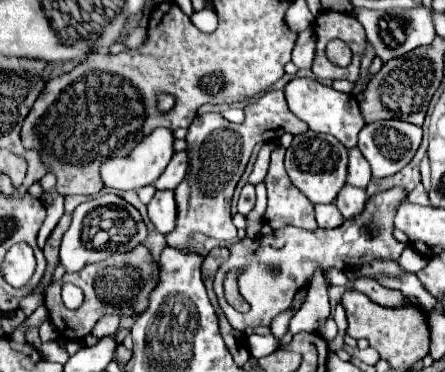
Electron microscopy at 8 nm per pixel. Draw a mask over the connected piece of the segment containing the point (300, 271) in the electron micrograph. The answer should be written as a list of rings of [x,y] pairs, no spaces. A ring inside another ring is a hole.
[[[391,188],[387,192],[379,192],[369,198],[369,204],[361,216],[357,216],[355,220],[345,220],[345,224],[335,230],[317,228],[315,232],[307,232],[295,226],[287,226],[275,230],[271,236],[243,238],[237,244],[233,244],[229,248],[231,256],[217,270],[213,284],[215,294],[219,298],[219,306],[229,318],[231,326],[239,332],[245,332],[245,326],[269,326],[279,312],[289,308],[295,292],[309,286],[315,268],[345,270],[349,266],[363,266],[373,260],[397,260],[397,256],[407,248],[407,244],[397,242],[391,230],[393,230],[393,216],[403,198],[407,198],[403,188]],[[271,264],[275,264],[279,272],[273,274]],[[233,268],[243,270],[243,274],[239,276],[239,290],[241,296],[251,304],[251,310],[247,314],[239,314],[237,310],[233,310],[223,296],[223,276]]]

